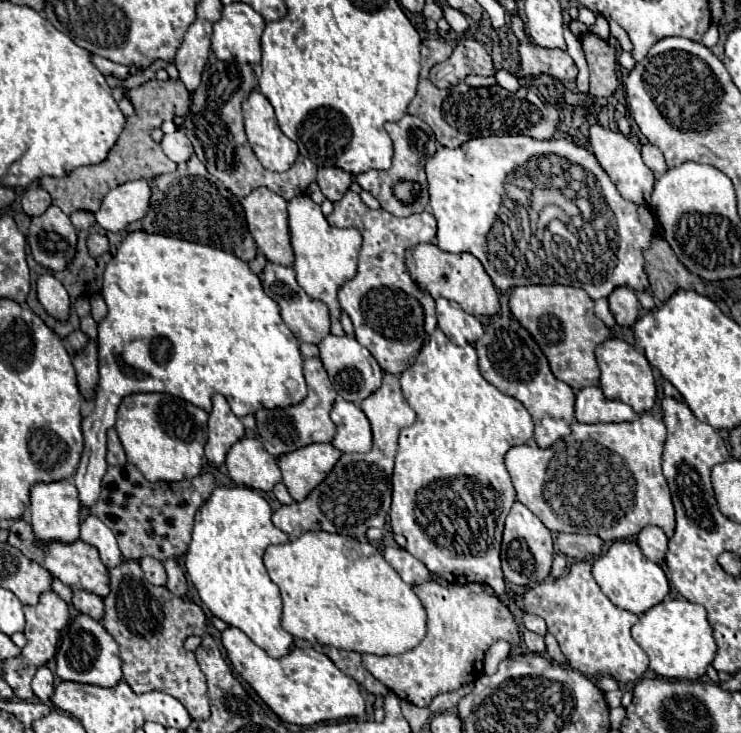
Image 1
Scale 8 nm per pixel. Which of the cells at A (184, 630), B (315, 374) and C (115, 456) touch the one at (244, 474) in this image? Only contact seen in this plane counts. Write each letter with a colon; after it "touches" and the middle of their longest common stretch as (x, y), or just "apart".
A: apart
B: touches (264, 445)
C: apart

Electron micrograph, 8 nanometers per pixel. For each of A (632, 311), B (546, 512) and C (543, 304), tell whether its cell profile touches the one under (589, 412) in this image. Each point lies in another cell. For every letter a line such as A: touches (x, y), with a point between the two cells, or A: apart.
A: apart
B: touches (605, 422)
C: touches (587, 386)

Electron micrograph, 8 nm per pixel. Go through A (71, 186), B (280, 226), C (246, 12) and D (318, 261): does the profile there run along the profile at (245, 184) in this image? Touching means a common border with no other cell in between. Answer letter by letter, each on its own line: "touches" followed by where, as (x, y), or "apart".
A: touches (189, 106)
B: touches (266, 188)
C: touches (234, 60)
D: touches (296, 196)

